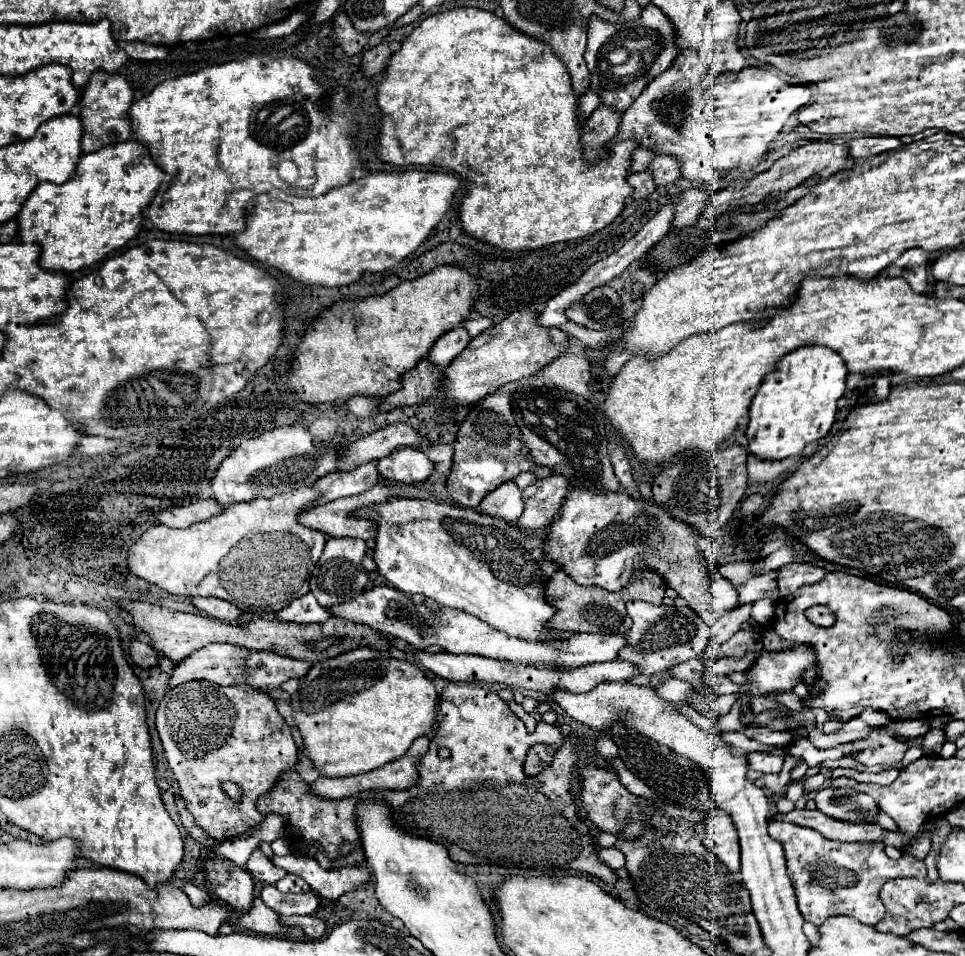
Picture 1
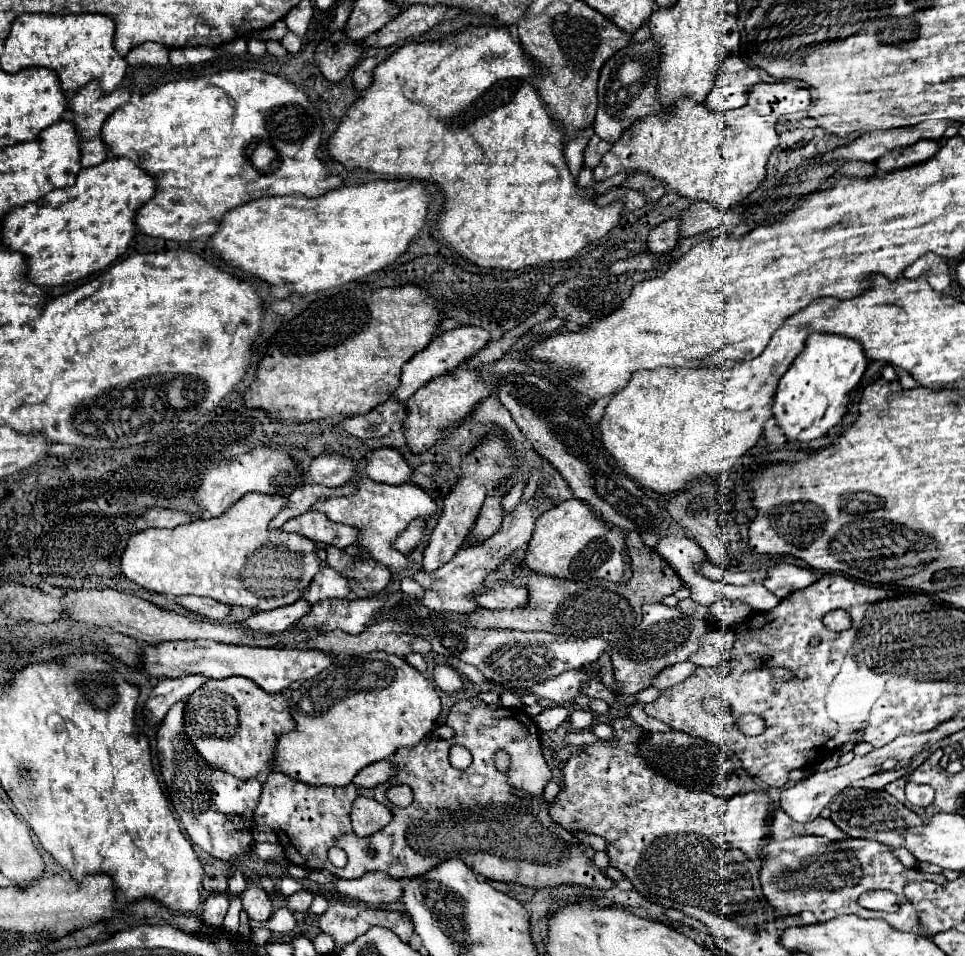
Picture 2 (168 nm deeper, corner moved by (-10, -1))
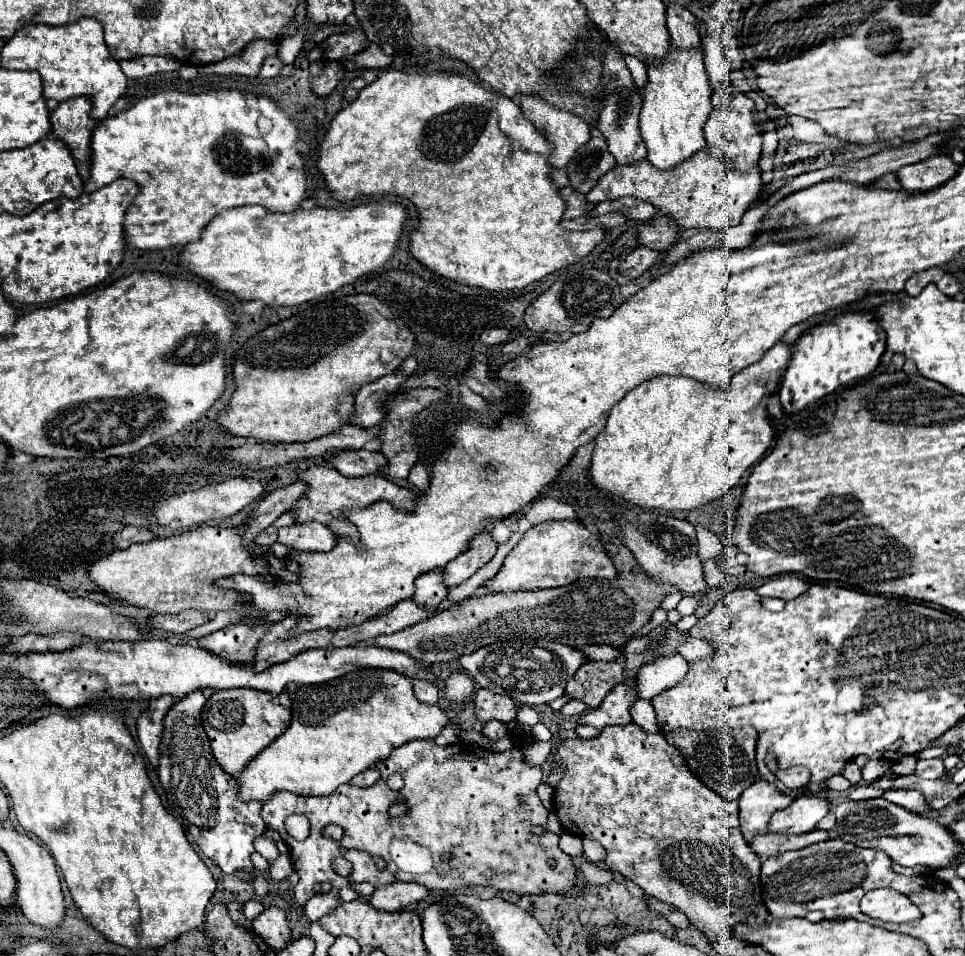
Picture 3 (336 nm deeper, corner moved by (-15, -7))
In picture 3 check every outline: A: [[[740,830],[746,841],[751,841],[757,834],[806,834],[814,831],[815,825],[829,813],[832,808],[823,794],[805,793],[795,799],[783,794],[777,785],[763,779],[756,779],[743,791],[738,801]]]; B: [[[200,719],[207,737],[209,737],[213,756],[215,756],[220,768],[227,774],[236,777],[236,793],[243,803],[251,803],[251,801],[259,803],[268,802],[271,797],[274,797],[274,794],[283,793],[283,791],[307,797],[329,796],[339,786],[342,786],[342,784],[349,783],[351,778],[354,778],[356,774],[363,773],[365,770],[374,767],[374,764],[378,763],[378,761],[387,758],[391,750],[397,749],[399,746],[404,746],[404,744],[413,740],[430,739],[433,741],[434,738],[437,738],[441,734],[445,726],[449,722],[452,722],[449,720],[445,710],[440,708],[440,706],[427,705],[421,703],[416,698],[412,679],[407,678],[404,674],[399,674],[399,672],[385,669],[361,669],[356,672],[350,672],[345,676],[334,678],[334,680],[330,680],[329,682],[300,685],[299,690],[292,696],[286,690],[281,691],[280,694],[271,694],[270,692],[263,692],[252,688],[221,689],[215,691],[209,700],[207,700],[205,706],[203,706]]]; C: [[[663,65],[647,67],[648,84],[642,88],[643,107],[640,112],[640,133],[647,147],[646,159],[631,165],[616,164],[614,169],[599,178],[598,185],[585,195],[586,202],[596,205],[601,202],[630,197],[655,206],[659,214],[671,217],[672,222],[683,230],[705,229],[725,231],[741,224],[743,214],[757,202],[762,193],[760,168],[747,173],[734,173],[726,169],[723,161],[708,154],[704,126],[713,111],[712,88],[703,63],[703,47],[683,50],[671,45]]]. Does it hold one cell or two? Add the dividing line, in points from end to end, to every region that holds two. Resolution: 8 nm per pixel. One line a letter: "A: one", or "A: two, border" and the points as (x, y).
A: two, border (793, 799), (788, 805), (776, 810), (770, 816), (767, 823), (767, 831)
B: two, border (291, 696), (291, 718), (288, 726), (235, 776)
C: two, border (705, 146), (688, 160), (668, 170), (656, 168), (646, 158)

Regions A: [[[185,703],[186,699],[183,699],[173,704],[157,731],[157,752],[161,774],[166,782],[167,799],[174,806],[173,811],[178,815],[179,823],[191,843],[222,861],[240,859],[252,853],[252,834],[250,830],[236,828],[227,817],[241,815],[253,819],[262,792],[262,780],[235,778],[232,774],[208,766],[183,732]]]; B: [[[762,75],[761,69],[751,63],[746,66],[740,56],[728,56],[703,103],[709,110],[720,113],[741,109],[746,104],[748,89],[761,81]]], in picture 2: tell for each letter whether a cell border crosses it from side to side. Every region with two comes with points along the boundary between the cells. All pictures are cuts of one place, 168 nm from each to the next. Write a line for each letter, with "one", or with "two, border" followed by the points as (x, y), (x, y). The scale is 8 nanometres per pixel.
A: one
B: one

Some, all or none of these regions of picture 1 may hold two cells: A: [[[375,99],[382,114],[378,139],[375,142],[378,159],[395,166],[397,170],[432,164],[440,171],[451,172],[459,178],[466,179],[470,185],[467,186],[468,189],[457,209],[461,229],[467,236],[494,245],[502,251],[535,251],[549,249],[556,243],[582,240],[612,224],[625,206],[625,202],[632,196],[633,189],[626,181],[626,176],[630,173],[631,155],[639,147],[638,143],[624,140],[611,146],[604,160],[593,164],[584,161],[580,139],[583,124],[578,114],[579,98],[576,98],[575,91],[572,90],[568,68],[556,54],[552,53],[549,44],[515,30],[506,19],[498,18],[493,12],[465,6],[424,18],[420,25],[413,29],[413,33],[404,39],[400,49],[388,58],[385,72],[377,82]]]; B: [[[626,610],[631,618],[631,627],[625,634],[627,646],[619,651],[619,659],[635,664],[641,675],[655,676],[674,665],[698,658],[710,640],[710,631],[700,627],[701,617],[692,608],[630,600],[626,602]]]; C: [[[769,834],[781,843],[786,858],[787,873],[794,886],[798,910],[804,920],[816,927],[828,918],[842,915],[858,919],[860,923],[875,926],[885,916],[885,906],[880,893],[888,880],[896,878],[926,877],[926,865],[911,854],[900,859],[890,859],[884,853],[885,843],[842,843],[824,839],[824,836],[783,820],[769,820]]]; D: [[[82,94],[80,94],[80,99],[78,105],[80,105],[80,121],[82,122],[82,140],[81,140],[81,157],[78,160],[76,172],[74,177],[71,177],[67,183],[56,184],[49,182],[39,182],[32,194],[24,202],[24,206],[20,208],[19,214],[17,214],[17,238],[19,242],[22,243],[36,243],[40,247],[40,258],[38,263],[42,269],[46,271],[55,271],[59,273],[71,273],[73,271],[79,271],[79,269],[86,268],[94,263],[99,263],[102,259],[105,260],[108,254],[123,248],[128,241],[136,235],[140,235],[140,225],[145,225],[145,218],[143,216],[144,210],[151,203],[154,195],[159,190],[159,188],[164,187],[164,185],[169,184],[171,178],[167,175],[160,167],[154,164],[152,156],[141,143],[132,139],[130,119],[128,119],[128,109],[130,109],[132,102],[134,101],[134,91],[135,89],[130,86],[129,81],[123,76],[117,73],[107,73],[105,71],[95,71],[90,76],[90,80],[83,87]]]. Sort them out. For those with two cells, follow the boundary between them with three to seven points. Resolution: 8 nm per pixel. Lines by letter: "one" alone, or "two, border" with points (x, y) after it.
A: one
B: one
C: one
D: two, border (131, 139), (108, 144), (97, 150), (81, 154)

